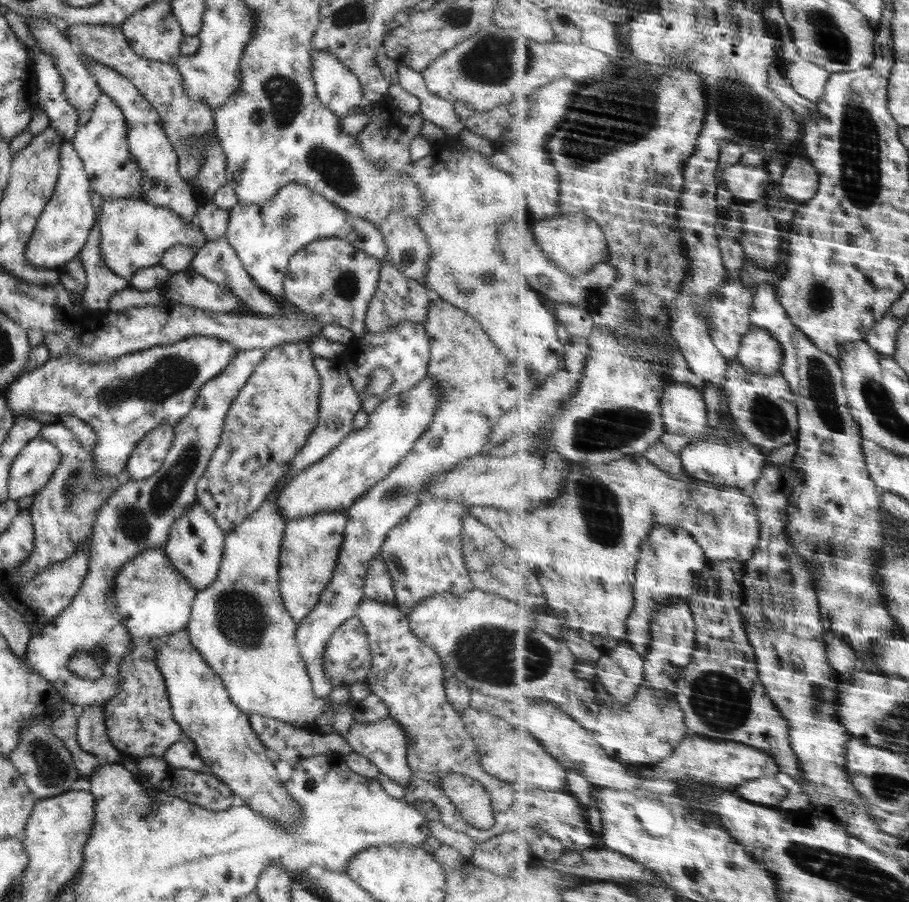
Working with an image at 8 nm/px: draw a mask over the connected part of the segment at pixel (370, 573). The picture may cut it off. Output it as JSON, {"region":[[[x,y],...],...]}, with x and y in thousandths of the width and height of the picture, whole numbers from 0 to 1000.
{"region":[[[414,614],[406,621],[400,654],[403,664],[429,671],[435,670],[431,640],[427,635],[419,614]]]}

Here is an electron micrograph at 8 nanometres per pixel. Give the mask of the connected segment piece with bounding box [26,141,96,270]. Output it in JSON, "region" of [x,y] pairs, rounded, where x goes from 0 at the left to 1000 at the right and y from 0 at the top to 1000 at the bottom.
{"region":[[[72,156],[66,166],[66,191],[64,202],[55,222],[50,226],[48,233],[42,241],[35,263],[29,272],[29,290],[44,298],[63,298],[81,288],[105,249],[106,239],[100,222],[101,208],[88,173],[77,156]]]}

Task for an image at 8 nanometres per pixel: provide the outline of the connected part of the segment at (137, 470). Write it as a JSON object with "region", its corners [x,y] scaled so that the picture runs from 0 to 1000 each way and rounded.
{"region":[[[176,472],[157,486],[140,510],[139,524],[146,534],[165,530],[178,517],[190,489],[190,475]]]}

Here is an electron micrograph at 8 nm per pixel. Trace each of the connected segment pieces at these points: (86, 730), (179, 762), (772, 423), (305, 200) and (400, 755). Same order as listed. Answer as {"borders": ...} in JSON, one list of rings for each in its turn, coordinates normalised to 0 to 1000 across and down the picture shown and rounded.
{"borders":[[[[95,782],[85,790],[86,827],[101,836],[110,845],[131,846],[135,838],[121,825],[121,816],[116,809],[116,789],[112,782]]],[[[201,815],[196,823],[191,823],[183,834],[179,841],[191,854],[209,854],[216,857],[229,857],[227,846],[218,837],[218,830],[211,819]]],[[[811,399],[802,404],[800,414],[801,418],[796,422],[798,439],[801,441],[810,470],[823,488],[844,502],[879,489],[881,467],[878,440],[862,415],[829,414]]],[[[319,203],[306,212],[293,228],[277,225],[262,225],[251,236],[249,266],[257,275],[275,303],[279,314],[295,327],[307,331],[312,327],[312,308],[319,285],[341,268],[355,264],[371,264],[384,268],[394,277],[416,286],[420,290],[427,286],[427,274],[418,254],[404,244],[382,237],[354,216],[330,203]]],[[[387,779],[376,780],[370,785],[367,792],[367,813],[376,815],[385,829],[391,835],[394,835],[407,843],[409,847],[414,848],[416,855],[425,858],[435,869],[442,871],[446,876],[451,870],[454,863],[454,855],[449,848],[449,817],[447,817],[447,808],[442,808],[442,804],[431,795],[424,796],[422,799],[398,803],[389,798],[389,789]]]]}

